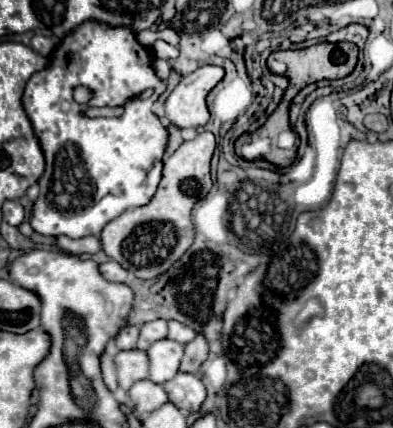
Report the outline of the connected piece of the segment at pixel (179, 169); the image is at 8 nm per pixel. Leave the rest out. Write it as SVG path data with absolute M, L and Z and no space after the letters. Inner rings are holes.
M205 131L199 133L195 139L191 141L183 141L181 147L163 161L163 175L161 175L161 183L153 195L153 199L143 205L143 207L133 207L127 209L125 213L121 213L117 219L113 219L111 223L105 225L105 229L101 231L99 239L101 239L101 251L111 257L113 261L117 261L123 269L129 267L129 271L139 277L139 279L155 279L161 273L165 273L193 243L195 239L195 229L191 223L191 209L193 205L207 195L207 191L211 189L211 175L209 175L209 163L215 151L215 135Z

